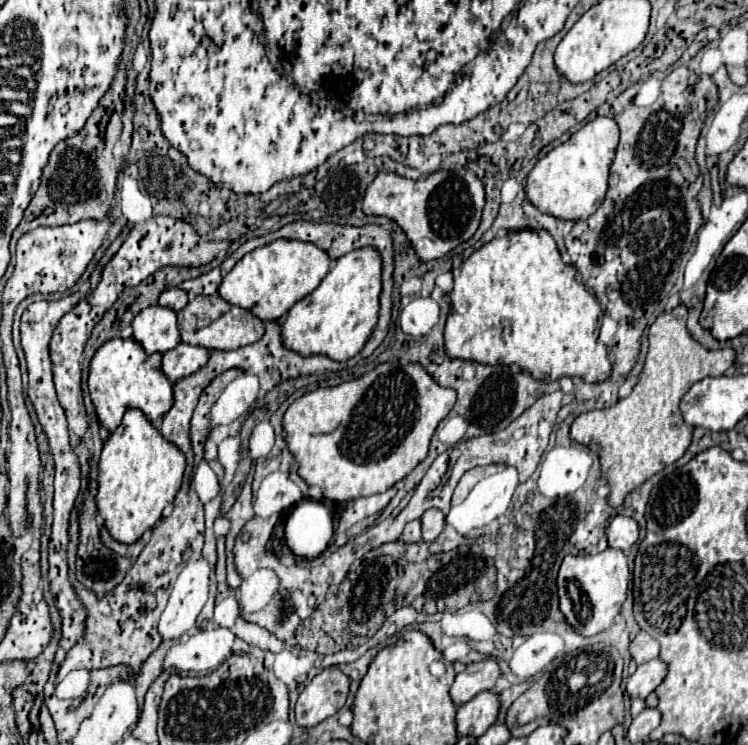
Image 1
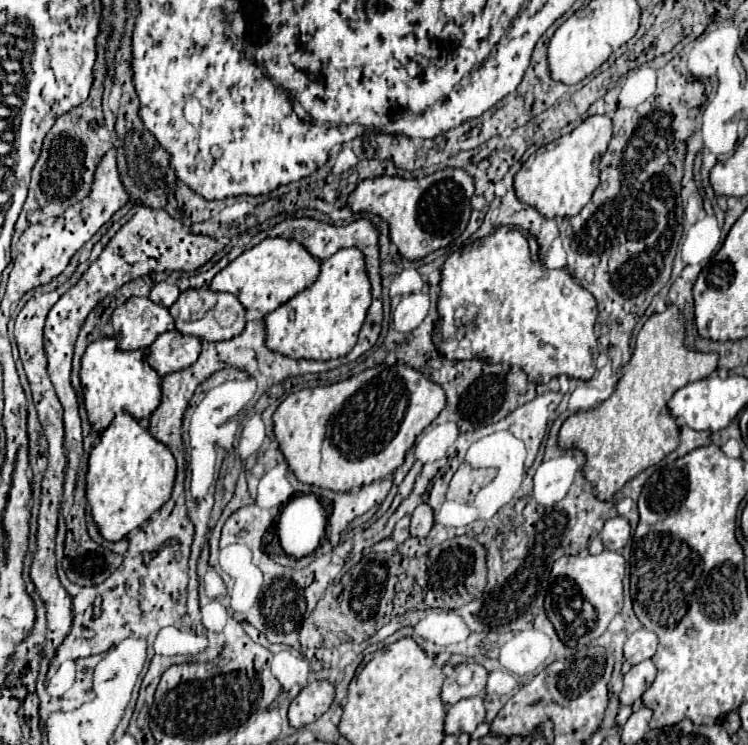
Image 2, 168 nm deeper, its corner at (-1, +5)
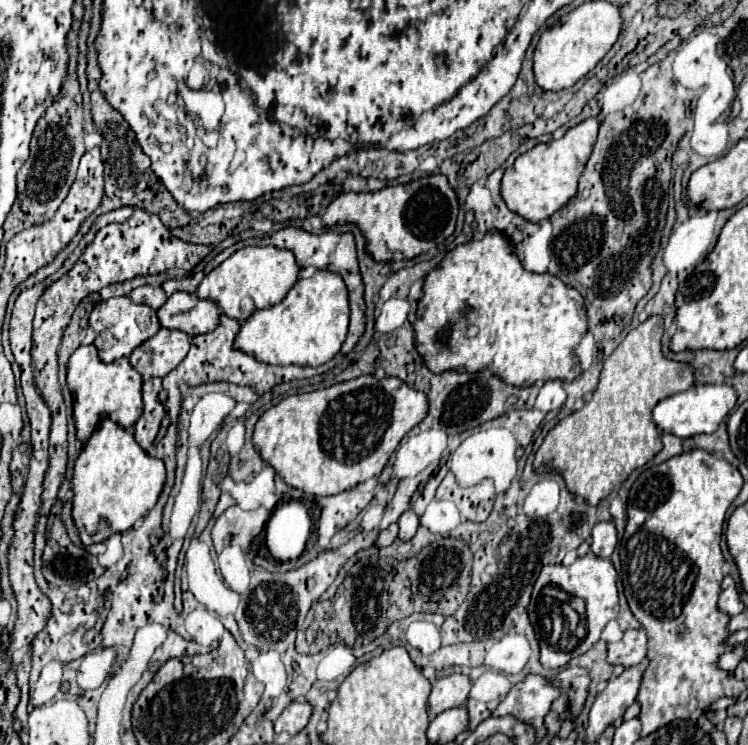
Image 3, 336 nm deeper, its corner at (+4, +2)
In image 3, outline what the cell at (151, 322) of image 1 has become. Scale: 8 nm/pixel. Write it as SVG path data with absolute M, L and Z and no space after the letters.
M117 296L95 304L93 312L89 314L89 328L95 330L93 344L99 350L99 358L109 364L117 358L129 356L139 344L149 340L149 336L153 336L161 326L155 310L151 310L145 304L135 304L129 296Z

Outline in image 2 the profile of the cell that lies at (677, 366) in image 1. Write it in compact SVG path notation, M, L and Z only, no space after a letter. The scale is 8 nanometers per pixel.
M668 305L664 313L654 313L644 323L636 339L634 355L630 363L624 367L624 375L618 381L614 395L594 409L578 411L570 415L564 421L558 435L560 447L578 447L586 453L584 475L596 487L600 501L612 501L614 495L624 487L624 483L634 479L644 469L660 463L680 445L680 427L676 425L676 417L666 409L666 401L670 401L670 397L682 385L688 385L690 381L698 381L702 377L712 375L718 369L718 359L720 357L716 353L704 353L704 351L694 351L684 347L684 317L676 305Z

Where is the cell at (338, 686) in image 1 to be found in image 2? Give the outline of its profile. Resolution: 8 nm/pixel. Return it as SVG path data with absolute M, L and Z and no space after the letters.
M318 679L318 681L308 683L290 705L290 711L288 711L290 725L300 729L320 719L320 715L324 715L334 703L334 693L336 693L334 683L330 681Z

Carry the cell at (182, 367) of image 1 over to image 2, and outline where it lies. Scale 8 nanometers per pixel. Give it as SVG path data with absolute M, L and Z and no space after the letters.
M176 329L160 335L150 347L148 363L160 377L188 369L198 361L198 353L202 349L202 341L192 335L182 335Z

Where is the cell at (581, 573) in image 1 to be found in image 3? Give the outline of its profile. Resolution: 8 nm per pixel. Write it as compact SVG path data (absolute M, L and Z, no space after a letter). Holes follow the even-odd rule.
M591 552L583 558L577 558L575 564L563 566L543 566L535 584L529 602L529 620L535 630L539 648L541 648L541 664L545 668L561 668L569 664L569 660L585 654L599 640L605 624L619 614L619 596L617 596L617 572L611 560L603 560L593 556ZM569 598L581 598L585 602L585 622L573 624L573 608L569 606Z

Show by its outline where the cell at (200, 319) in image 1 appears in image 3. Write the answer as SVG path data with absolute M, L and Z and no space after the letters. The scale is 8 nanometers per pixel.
M173 292L157 310L157 318L163 328L181 330L189 336L211 332L219 324L219 314L217 304L187 292Z

